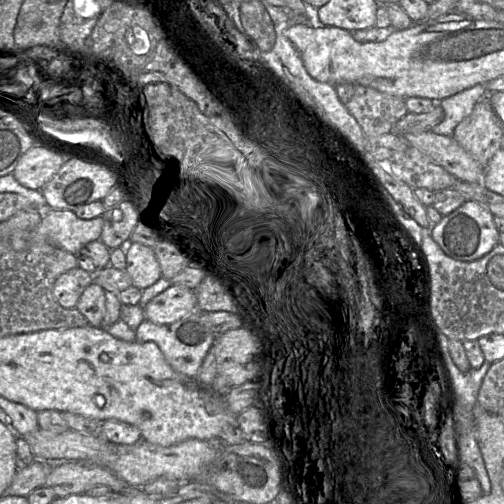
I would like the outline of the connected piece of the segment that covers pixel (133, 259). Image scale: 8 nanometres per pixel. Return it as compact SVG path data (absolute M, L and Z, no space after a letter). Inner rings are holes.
M139 242L125 246L126 269L135 287L144 290L162 277L160 264L153 250Z

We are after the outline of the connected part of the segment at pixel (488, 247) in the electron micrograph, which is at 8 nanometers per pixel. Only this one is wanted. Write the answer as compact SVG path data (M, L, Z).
M466 201L452 213L443 216L441 221L431 228L433 240L439 245L442 251L458 261L474 261L488 254L499 244L500 233L494 224L494 215L485 205L476 201Z

